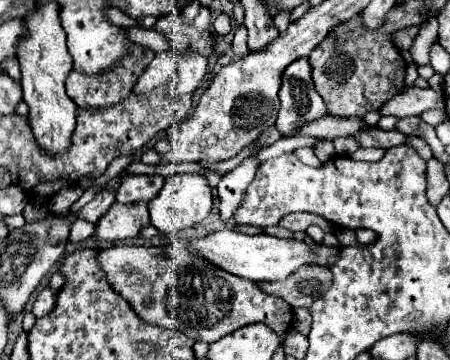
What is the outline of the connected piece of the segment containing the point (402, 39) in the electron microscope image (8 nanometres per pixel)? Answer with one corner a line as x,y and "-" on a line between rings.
412,26
412,27
397,31
393,35
394,45
400,51
408,50
412,46
412,42
415,39
418,31
419,31
418,26

